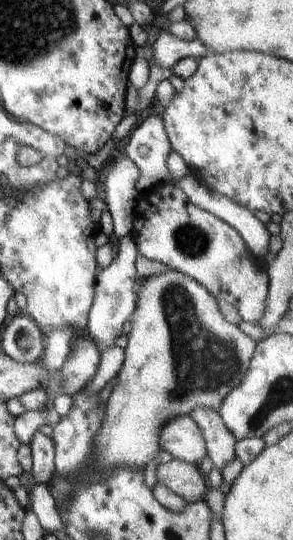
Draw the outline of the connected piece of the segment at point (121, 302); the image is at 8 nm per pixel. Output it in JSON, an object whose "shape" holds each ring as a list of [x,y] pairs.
{"shape":[[[113,234],[110,243],[118,243],[118,253],[115,253],[113,263],[106,268],[98,267],[95,276],[95,287],[93,294],[93,305],[89,312],[89,321],[86,332],[104,349],[114,346],[114,339],[122,335],[123,326],[131,319],[137,307],[137,293],[135,282],[137,281],[137,270],[135,260],[137,257],[137,246],[132,236],[116,238]]]}

